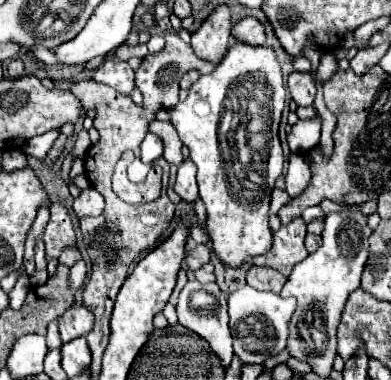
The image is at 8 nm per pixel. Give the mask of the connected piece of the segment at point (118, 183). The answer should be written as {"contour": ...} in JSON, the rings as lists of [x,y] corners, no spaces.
{"contour":[[[124,152],[122,158],[116,164],[114,176],[112,176],[112,190],[116,192],[116,196],[128,204],[144,204],[144,202],[152,202],[160,196],[160,180],[162,180],[162,170],[160,168],[152,168],[146,176],[144,182],[130,182],[128,178],[128,166],[134,162],[134,154],[132,152]]]}

